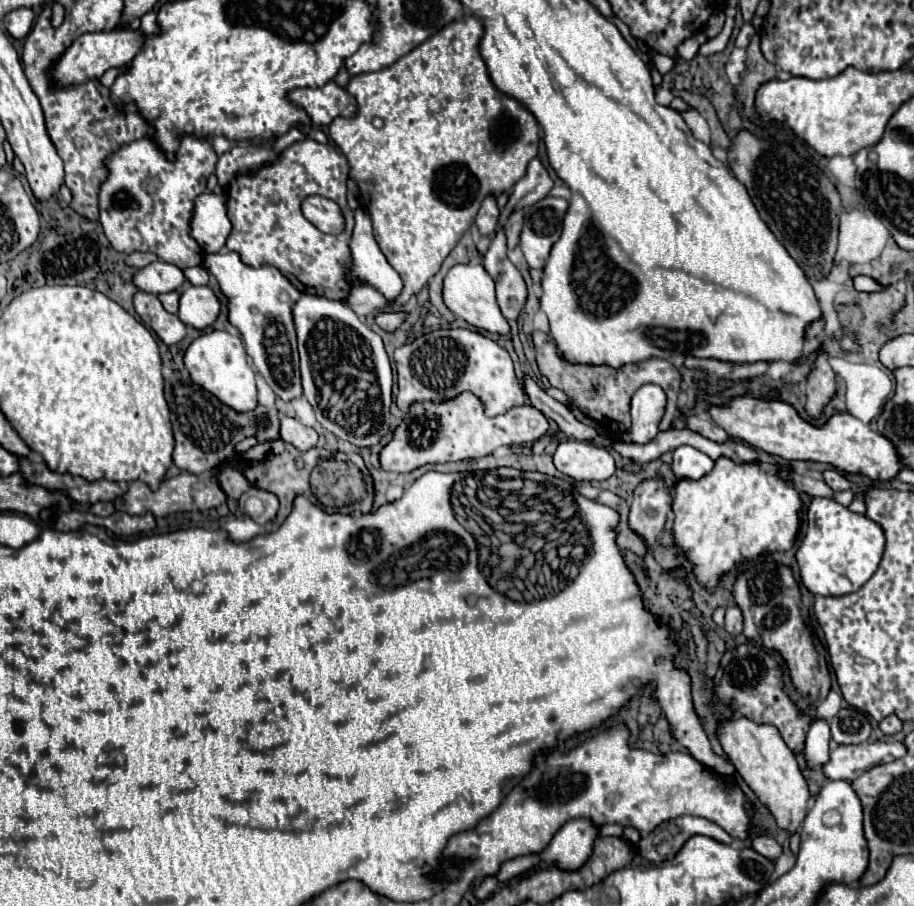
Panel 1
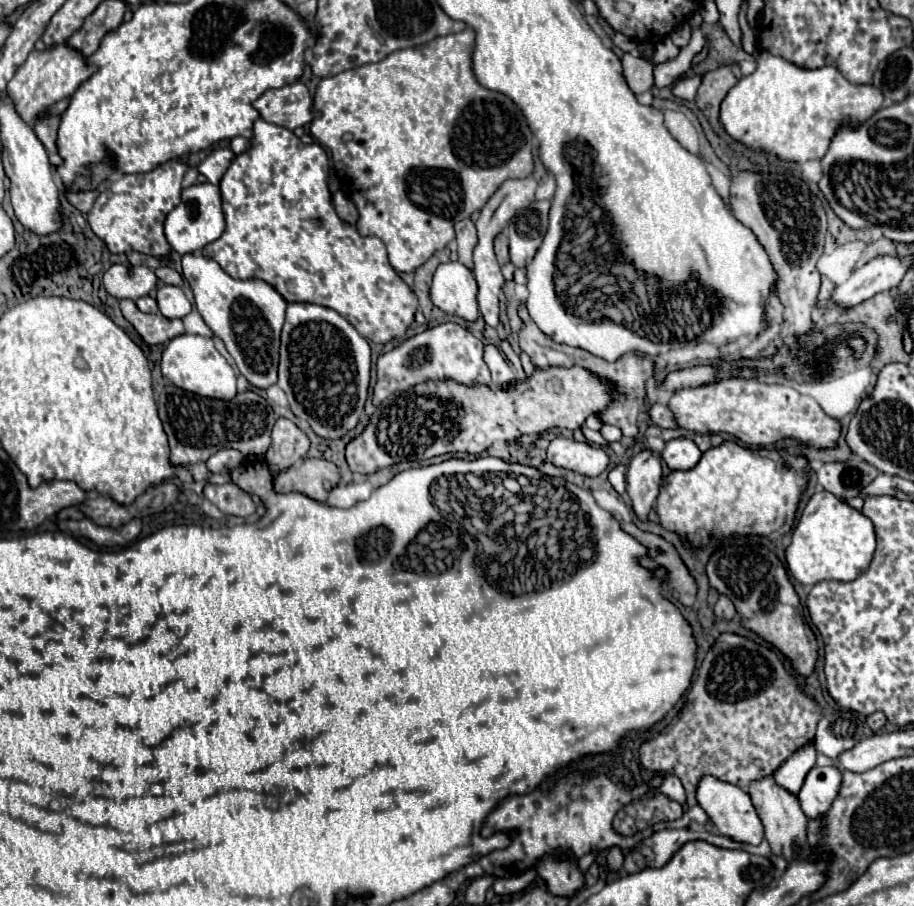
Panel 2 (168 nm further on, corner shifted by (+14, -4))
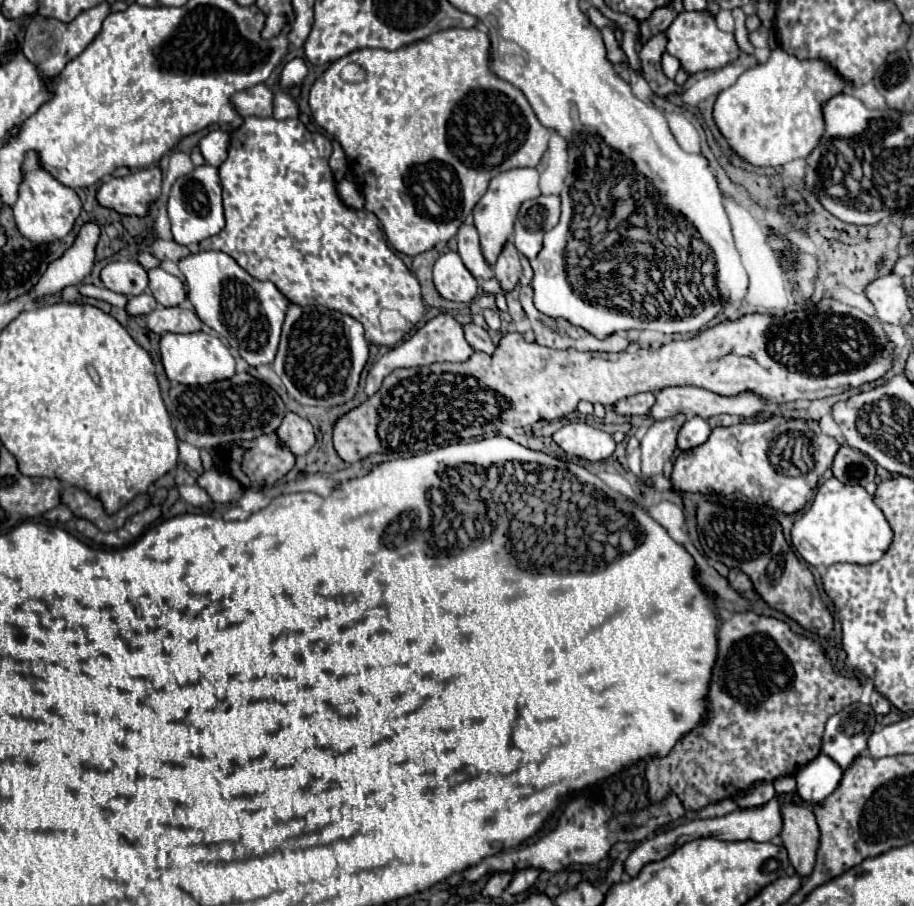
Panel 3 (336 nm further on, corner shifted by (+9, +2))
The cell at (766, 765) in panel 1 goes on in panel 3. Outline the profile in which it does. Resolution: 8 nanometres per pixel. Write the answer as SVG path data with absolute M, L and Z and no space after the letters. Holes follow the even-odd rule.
M797 801L781 803L783 847L789 853L789 861L801 877L809 877L815 865L815 851L819 847L819 827L813 811Z

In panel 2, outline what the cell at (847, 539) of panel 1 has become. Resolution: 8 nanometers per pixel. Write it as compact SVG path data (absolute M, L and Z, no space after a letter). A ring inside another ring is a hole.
M818 491L810 497L792 531L792 541L786 549L786 563L794 579L802 585L816 585L826 579L854 581L868 569L874 549L876 535L872 521L830 491Z

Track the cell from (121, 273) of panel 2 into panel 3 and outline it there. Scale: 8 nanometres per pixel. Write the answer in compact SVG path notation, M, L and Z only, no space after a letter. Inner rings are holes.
M111 261L101 271L101 281L107 289L115 293L123 293L127 297L141 295L147 285L149 277L147 271L141 267L139 261Z

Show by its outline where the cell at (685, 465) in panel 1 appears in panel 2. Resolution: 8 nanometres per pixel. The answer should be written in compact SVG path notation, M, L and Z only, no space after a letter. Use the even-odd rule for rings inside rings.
M680 437L666 443L662 457L670 469L692 469L700 461L702 451L692 439Z

